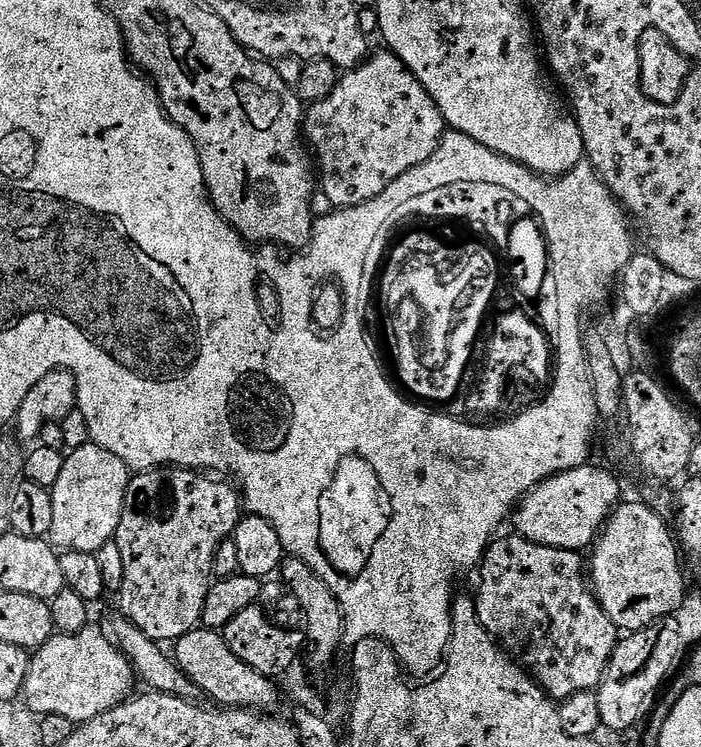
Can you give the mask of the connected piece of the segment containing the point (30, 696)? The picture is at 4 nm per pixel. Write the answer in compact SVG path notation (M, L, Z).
M89 626L74 636L53 634L41 648L35 649L22 693L27 711L40 718L70 718L79 726L125 703L133 695L132 687L137 687L138 679L132 663L105 636L95 626Z

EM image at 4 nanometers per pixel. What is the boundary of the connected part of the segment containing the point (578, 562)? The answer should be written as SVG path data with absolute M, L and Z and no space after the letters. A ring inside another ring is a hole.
M519 534L511 535L506 537L505 540L500 538L488 545L488 550L485 552L482 561L482 567L479 569L479 572L481 571L480 593L475 593L474 599L478 610L478 618L482 622L482 626L513 660L523 665L528 675L552 697L553 701L565 702L580 692L590 692L599 689L600 684L604 681L604 675L608 671L608 664L616 650L618 629L615 622L607 616L606 610L600 605L597 593L593 589L592 592L588 589L588 580L584 577L583 555L580 552L571 552L570 550L535 544Z

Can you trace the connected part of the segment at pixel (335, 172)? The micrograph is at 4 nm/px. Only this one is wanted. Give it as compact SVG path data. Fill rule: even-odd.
M383 51L345 71L336 89L327 98L315 101L307 109L302 124L303 135L318 161L322 192L328 195L331 207L336 210L357 207L378 198L393 182L402 178L402 174L426 163L440 149L440 141L446 135L444 115L438 110L422 82L418 82L415 74L409 72L408 67L393 52Z

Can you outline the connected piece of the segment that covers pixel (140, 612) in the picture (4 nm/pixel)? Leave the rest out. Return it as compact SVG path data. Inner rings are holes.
M165 466L150 472L142 472L131 477L128 485L128 503L124 505L124 513L120 519L120 525L116 531L114 541L114 548L120 551L120 564L124 567L124 581L120 584L120 608L124 611L121 613L127 620L134 622L134 626L138 626L138 630L142 630L142 634L146 634L154 641L165 642L164 640L169 640L169 642L175 642L180 640L187 632L197 631L198 625L203 621L208 591L212 589L214 583L212 567L216 564L216 555L219 554L220 547L224 544L224 539L227 536L229 539L235 533L236 527L239 526L242 519L241 493L233 485L232 489L230 485L223 484L220 480L223 479L213 478L200 470L171 466Z

